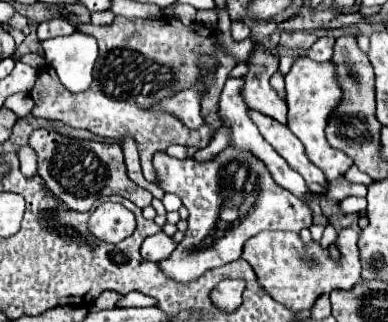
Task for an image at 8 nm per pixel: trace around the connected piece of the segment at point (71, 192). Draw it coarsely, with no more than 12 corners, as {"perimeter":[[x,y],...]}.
{"perimeter":[[35,129],[39,177],[73,211],[113,193],[141,209],[117,141]]}

